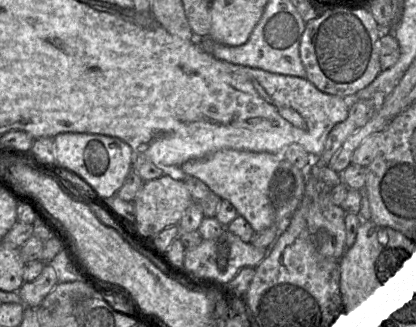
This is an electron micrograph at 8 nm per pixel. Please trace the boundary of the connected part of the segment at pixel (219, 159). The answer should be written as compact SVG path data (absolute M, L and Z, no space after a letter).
M224 149L217 151L206 158L189 160L183 163L178 168L178 174L182 177L195 177L204 182L211 192L218 195L222 200L232 204L238 215L246 219L254 232L258 233L269 228L274 222L274 210L269 199L269 185L282 160L281 154Z

